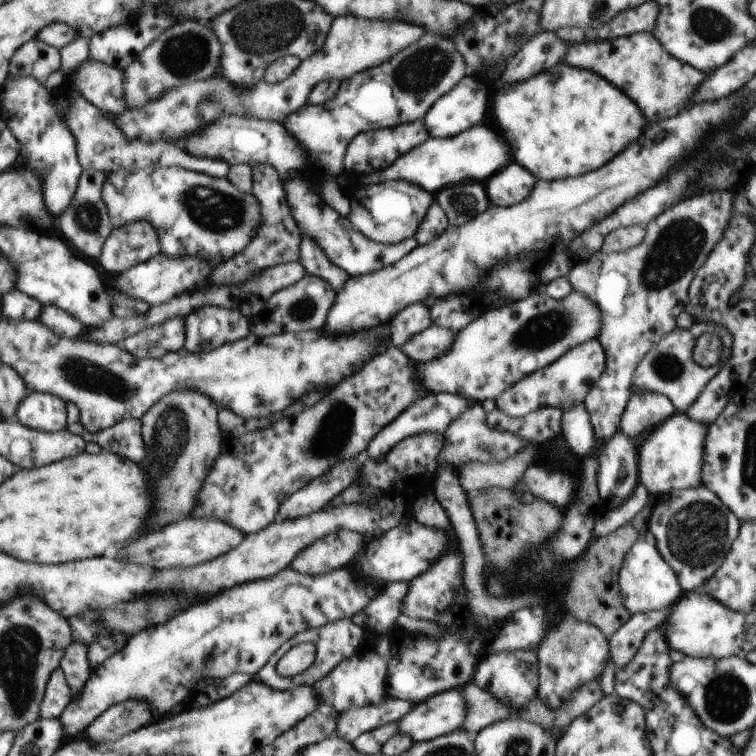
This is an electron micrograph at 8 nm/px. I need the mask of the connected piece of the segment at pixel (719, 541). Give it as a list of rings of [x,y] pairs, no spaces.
[[[704,485],[668,492],[668,495],[655,496],[653,500],[655,504],[649,518],[648,530],[654,536],[658,553],[676,574],[682,590],[685,592],[700,590],[700,586],[706,580],[711,580],[718,568],[723,566],[723,561],[739,537],[742,522]]]

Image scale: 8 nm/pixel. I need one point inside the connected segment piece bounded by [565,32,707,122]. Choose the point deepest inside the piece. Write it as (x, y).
(661, 84)

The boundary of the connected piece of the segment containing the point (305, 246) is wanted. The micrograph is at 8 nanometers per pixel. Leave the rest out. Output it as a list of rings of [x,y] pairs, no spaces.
[[[303,235],[298,262],[308,275],[327,281],[336,292],[339,292],[350,278],[324,255],[320,246],[308,235]]]

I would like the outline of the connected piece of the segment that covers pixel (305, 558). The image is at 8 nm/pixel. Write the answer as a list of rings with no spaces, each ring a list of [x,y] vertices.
[[[355,531],[338,532],[336,535],[327,535],[324,539],[313,543],[307,550],[300,552],[295,561],[291,564],[291,568],[295,572],[309,575],[319,576],[333,572],[340,567],[348,566],[355,562],[355,557],[365,548],[365,538]]]

